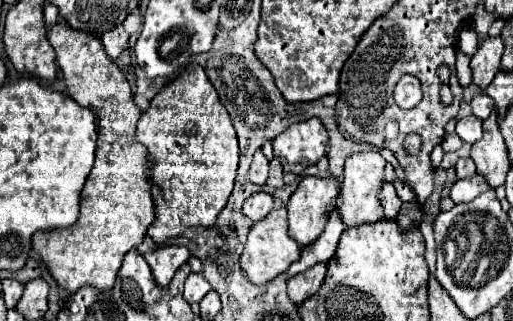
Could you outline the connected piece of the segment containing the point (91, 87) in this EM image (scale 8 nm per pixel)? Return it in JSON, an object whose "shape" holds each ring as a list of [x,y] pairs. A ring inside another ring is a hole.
{"shape":[[[60,21],[48,25],[48,39],[56,51],[56,61],[64,73],[70,97],[90,107],[96,115],[98,143],[94,167],[82,191],[78,221],[70,229],[34,233],[32,247],[40,253],[62,291],[76,293],[84,283],[104,291],[112,289],[124,255],[142,243],[146,229],[154,221],[148,149],[136,141],[136,123],[142,111],[132,99],[124,73],[106,55],[98,37],[70,29]]]}

